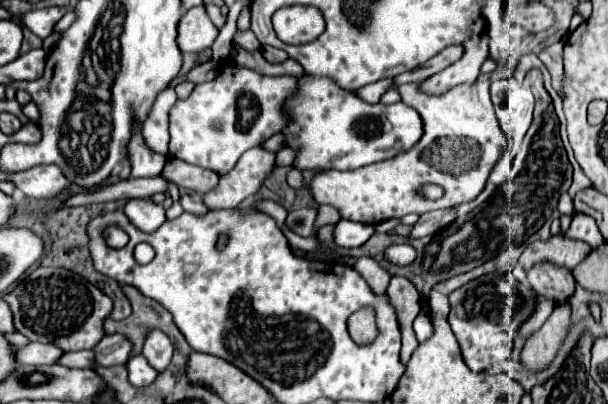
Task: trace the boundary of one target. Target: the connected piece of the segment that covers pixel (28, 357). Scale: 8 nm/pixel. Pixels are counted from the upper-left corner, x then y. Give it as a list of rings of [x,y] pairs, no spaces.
[[[31,342],[25,348],[17,348],[17,362],[19,364],[57,364],[61,360],[61,356],[65,354],[61,348],[51,346],[51,344],[41,344],[41,342]]]

